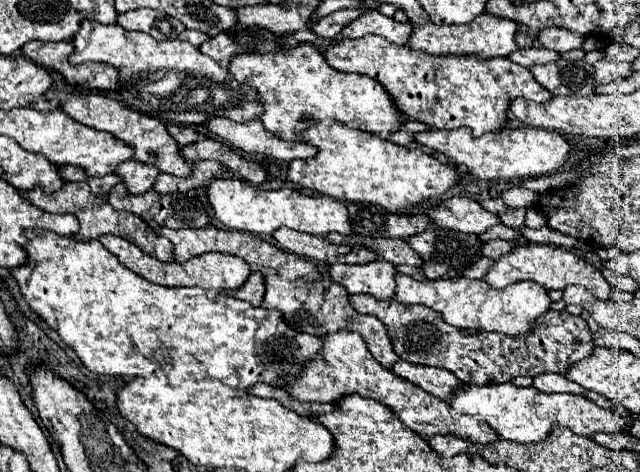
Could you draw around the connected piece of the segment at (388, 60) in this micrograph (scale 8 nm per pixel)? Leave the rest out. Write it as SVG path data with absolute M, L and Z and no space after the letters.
M363 36L357 40L355 38L337 40L323 52L323 58L335 70L365 74L365 76L373 78L375 82L379 82L387 90L387 94L393 98L395 106L399 106L399 112L403 114L403 118L417 120L431 128L443 128L443 130L467 126L473 130L475 136L483 136L487 132L501 130L501 126L505 124L505 112L513 98L523 96L533 102L547 102L551 98L551 92L545 90L543 86L539 86L539 82L535 82L533 74L527 68L511 62L509 58L483 60L483 58L475 58L475 54L471 54L471 56L455 56L455 54L453 56L433 56L427 52L413 50L409 46L395 46L393 42L387 42L385 38L379 38L379 36Z

